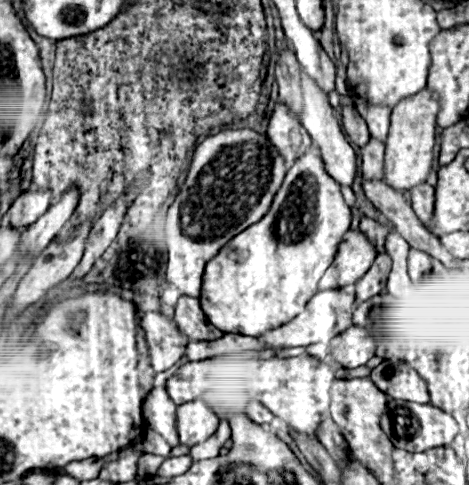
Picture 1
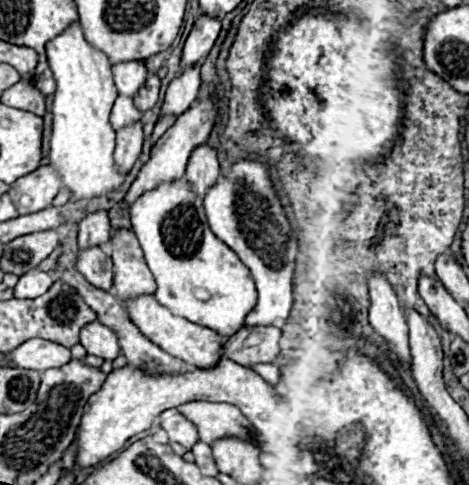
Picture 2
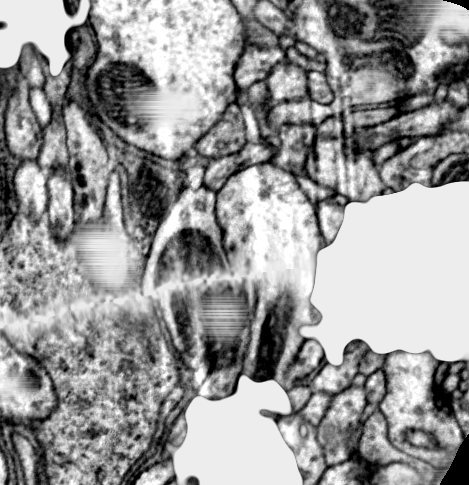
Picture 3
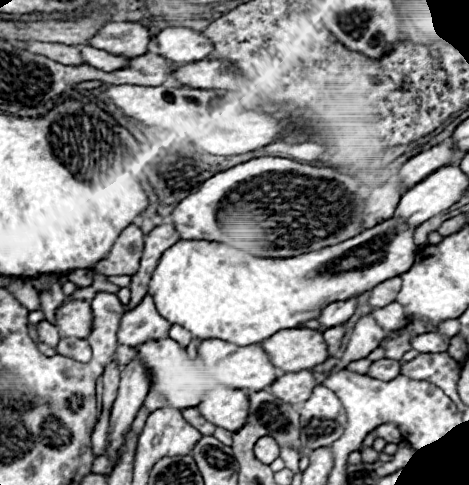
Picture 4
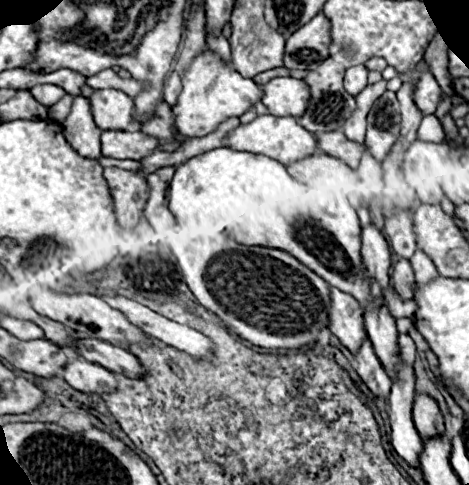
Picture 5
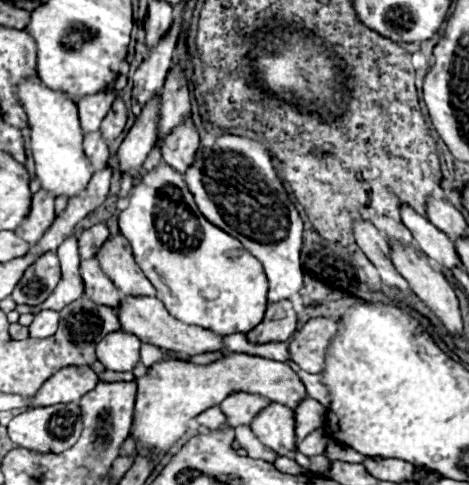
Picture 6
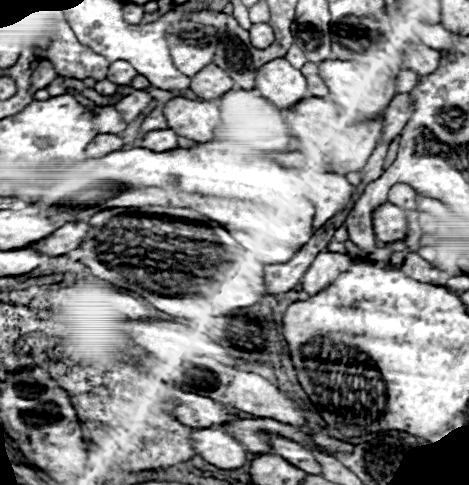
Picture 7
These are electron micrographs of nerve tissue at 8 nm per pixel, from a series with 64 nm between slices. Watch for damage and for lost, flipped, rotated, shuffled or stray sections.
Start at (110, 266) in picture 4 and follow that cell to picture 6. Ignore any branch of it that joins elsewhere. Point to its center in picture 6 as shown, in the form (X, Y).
(308, 349)

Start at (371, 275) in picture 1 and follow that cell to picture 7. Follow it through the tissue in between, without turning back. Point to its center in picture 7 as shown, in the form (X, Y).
(211, 82)

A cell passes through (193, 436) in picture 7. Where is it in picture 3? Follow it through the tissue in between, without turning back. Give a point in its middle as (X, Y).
(32, 196)

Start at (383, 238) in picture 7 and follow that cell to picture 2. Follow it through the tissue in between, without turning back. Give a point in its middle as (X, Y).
(236, 458)

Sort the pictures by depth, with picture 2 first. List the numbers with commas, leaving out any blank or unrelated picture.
2, 6, 1, 5, 3, 4, 7

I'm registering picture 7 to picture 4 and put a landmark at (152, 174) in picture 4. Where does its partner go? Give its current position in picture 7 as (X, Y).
(278, 337)

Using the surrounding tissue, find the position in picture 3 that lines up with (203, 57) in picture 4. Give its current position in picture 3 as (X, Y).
(43, 217)

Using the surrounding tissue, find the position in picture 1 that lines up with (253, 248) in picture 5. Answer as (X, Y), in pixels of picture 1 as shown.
(240, 229)

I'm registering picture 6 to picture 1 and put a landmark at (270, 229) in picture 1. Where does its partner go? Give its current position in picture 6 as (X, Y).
(198, 229)

